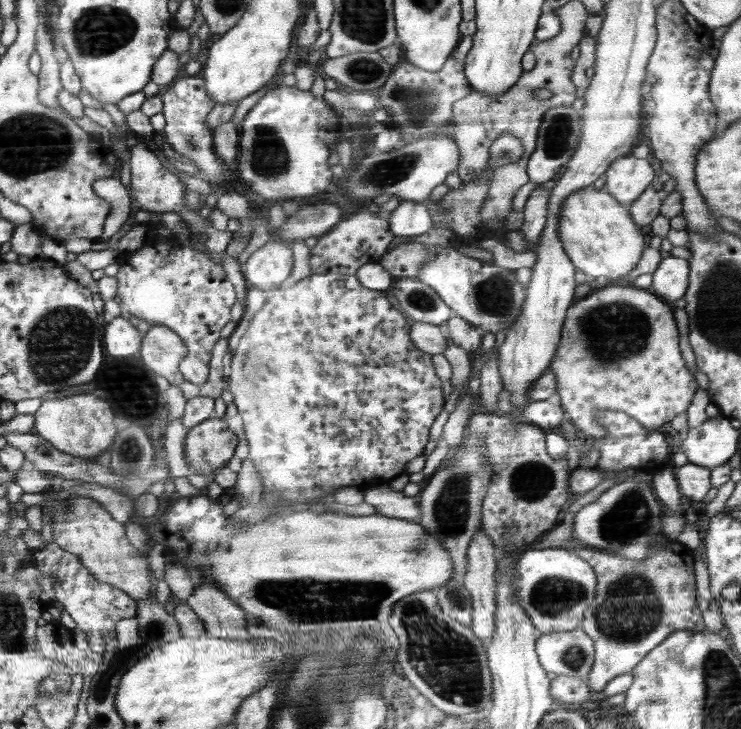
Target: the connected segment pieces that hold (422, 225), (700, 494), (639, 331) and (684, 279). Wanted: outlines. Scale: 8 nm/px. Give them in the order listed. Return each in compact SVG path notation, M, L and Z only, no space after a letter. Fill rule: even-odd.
M402 201L389 215L389 229L396 238L411 238L428 232L434 223L425 203Z
M690 462L674 470L681 494L686 498L696 498L701 503L706 492L712 488L710 470L704 465Z
M608 284L606 288L602 288L602 290L594 292L594 294L587 295L583 300L576 302L571 308L568 308L568 317L564 320L562 339L560 340L558 350L555 352L555 359L551 361L551 367L547 371L554 372L554 376L556 376L556 401L565 410L566 414L570 416L570 420L577 430L580 430L578 433L582 434L582 438L584 438L584 432L590 434L590 436L594 436L594 438L602 438L602 436L606 438L608 435L607 428L603 424L600 424L595 417L595 413L600 410L620 410L620 412L626 412L628 416L636 418L640 424L643 424L643 427L648 432L652 432L652 430L658 431L660 426L664 426L666 422L670 422L676 414L684 412L690 406L690 402L694 402L695 393L698 391L698 384L696 384L692 372L686 368L682 352L678 348L678 330L676 330L676 320L674 320L672 308L668 304L664 304L660 298L656 298L654 294L650 294L650 290L648 292L646 290L638 290L638 287L631 284L612 284L612 286Z
M673 255L663 258L652 276L651 290L656 291L656 295L664 296L664 299L668 300L668 302L680 300L686 295L689 285L689 260L674 257Z

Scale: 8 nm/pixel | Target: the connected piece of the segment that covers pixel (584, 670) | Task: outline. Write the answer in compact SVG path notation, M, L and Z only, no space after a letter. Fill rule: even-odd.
M580 626L571 631L541 634L536 652L539 652L539 663L548 672L585 681L591 672L592 662L595 662L592 637Z

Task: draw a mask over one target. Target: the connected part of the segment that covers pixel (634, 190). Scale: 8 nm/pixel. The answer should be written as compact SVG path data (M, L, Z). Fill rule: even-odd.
M623 156L607 168L604 190L622 204L634 203L654 180L648 159Z

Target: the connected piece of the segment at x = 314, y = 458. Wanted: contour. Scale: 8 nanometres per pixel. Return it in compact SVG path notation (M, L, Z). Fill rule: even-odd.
M328 272L314 274L299 280L294 286L273 287L270 299L250 321L248 329L240 338L232 355L231 387L229 388L243 420L246 440L250 447L250 460L261 476L264 493L278 494L282 504L310 504L322 500L326 494L334 494L344 486L382 486L405 469L406 463L420 456L428 444L428 432L434 418L442 412L444 394L440 388L440 377L434 366L434 356L424 352L411 340L408 320L390 306L383 290L368 290L360 284L356 275Z

